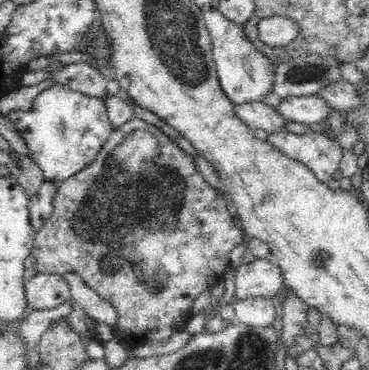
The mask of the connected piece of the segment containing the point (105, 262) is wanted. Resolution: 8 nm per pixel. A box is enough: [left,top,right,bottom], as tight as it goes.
[23,117,246,346]

